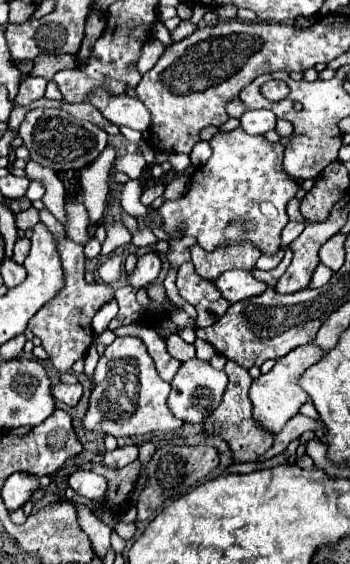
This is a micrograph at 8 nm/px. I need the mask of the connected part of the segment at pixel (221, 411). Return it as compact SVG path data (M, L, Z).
M228 360L226 366L224 366L224 372L228 374L230 382L226 386L226 392L224 392L222 402L216 408L216 412L204 420L204 432L210 434L210 436L220 436L222 440L226 440L230 450L232 450L234 462L254 462L254 460L258 460L260 456L264 456L272 448L274 432L268 432L268 428L262 428L252 418L252 400L248 396L248 390L250 390L250 384L252 384L252 376L248 374L248 370L240 368L232 360Z

